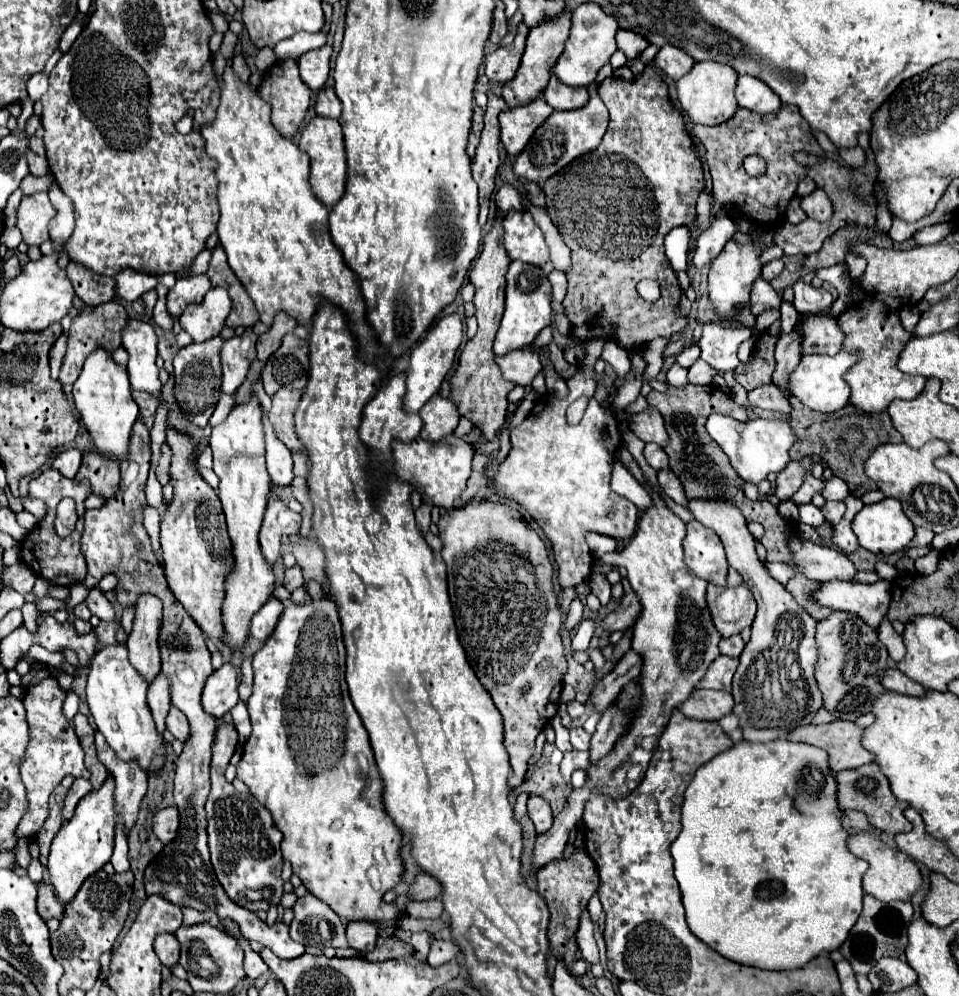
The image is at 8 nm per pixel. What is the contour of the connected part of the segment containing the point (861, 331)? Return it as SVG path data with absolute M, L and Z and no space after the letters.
M862 301L850 305L838 317L838 323L844 331L844 349L860 351L860 363L856 363L856 367L850 367L850 371L844 373L844 381L850 385L852 391L852 405L866 413L882 413L894 399L912 399L920 395L926 379L906 375L896 367L900 351L912 339L912 335L902 327L898 311L892 311L886 303L880 301Z

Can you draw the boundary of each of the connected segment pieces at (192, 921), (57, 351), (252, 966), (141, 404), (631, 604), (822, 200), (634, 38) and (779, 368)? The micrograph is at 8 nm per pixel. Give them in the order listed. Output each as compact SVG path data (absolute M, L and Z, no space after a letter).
M182 907L182 913L184 913L184 925L198 925L198 923L210 923L210 925L214 925L214 927L218 927L218 929L222 929L224 933L228 933L230 935L230 931L226 931L222 925L220 925L220 921L216 919L216 915L212 913L212 911L206 911L206 913L200 913L200 911L194 911L194 909L190 909L190 907Z
M64 331L64 333L56 339L56 343L54 343L52 351L50 351L50 375L52 375L52 379L58 379L58 371L60 371L60 367L62 367L64 355L66 355L66 339L68 339L68 333Z
M240 937L240 939L236 939L236 941L240 941L240 945L242 945L242 949L245 954L244 969L247 977L249 977L252 980L255 980L258 977L260 977L262 973L266 973L266 971L268 971L266 963L264 963L259 954L254 953L254 951L250 949L250 943L248 943L248 939Z
M134 391L134 401L140 409L138 413L138 419L144 419L148 423L148 429L152 429L154 425L154 411L156 411L156 405L158 405L158 395L148 395L148 393L138 393Z
M624 587L624 597L620 601L620 607L614 613L610 613L602 621L602 625L610 633L614 633L618 629L628 629L636 623L636 619L640 617L640 611L642 611L642 607L640 607L638 595L632 591L632 587Z
M820 189L802 197L802 209L806 211L808 217L812 217L816 221L828 221L832 217L832 203L830 203L828 195Z
M620 29L616 33L616 43L618 43L618 49L626 53L628 59L636 59L648 47L648 41L644 37L640 37L632 31L624 31L624 29Z
M798 329L790 331L788 335L780 335L776 343L776 371L774 371L774 385L786 387L790 371L800 363L800 333Z

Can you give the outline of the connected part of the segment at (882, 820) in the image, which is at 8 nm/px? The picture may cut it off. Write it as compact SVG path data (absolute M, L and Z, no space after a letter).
M868 763L868 765L856 767L856 769L848 769L848 771L840 771L840 773L836 773L836 781L838 781L838 795L836 797L838 797L838 805L842 811L846 811L846 809L862 811L868 817L868 823L872 823L872 827L886 831L890 835L910 831L910 823L904 817L904 809L908 805L894 799L894 795L890 791L890 783L882 775L882 771L876 763Z

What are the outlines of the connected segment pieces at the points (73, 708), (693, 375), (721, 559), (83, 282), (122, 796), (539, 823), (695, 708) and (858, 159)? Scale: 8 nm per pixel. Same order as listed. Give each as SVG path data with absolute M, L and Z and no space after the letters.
M72 691L68 693L68 697L66 697L64 705L62 705L62 713L64 713L64 717L68 719L68 723L72 723L74 715L78 713L78 697L76 697Z
M698 359L688 373L688 381L694 385L708 385L708 375L720 375L720 371L716 371L714 367L710 367L708 363L704 363L702 359Z
M696 521L688 523L688 533L684 537L684 563L696 577L720 587L726 585L728 563L722 541L712 529Z
M70 261L66 267L68 277L74 285L76 295L90 307L96 307L100 303L108 303L116 297L116 281L104 279L104 275L92 275L86 267L80 267Z
M96 731L94 745L98 751L98 759L106 765L108 771L112 771L112 777L116 781L114 811L116 811L118 819L124 823L124 833L128 835L136 823L136 815L140 811L142 797L146 795L148 775L134 761L126 763L122 759L118 759L116 753L112 751L112 747L106 743L104 735L100 735L100 731Z
M532 795L528 799L528 815L538 833L546 833L552 827L552 811L550 811L550 805L542 797Z
M696 689L690 699L686 699L684 703L680 703L680 709L682 715L686 715L688 719L698 719L698 721L718 721L720 717L728 715L732 711L732 695L730 693L724 693L724 691L712 691L712 689Z
M862 147L840 149L838 153L840 153L840 157L842 157L848 165L852 165L852 167L860 167L860 165L864 163L864 151L862 151Z

